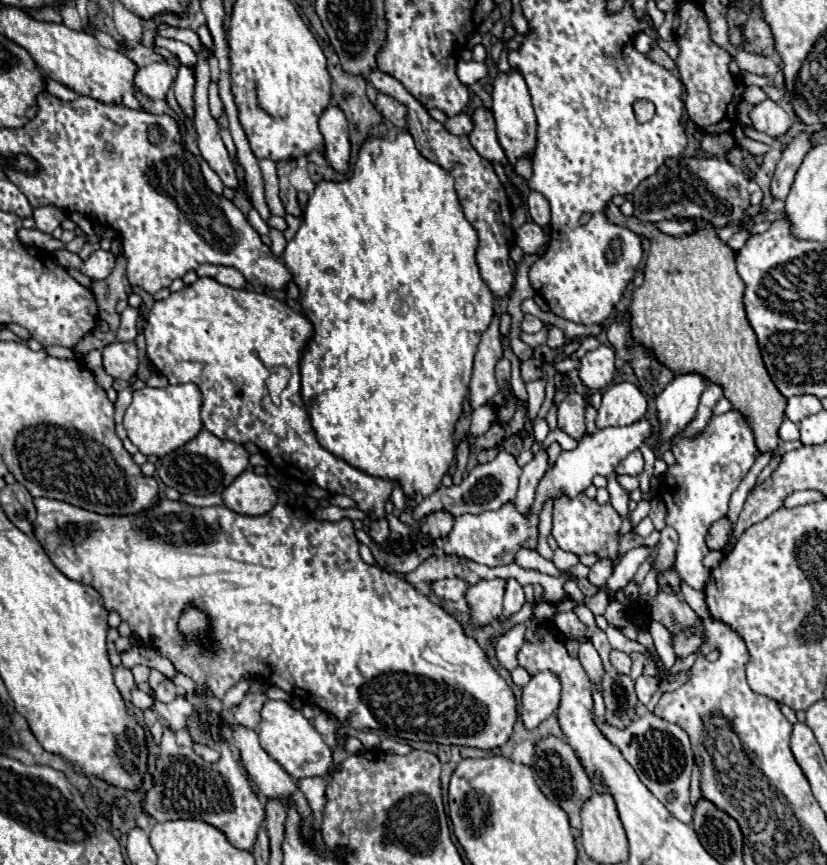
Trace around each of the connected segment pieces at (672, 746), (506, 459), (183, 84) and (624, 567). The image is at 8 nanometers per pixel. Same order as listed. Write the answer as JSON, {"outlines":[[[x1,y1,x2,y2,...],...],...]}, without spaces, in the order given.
{"outlines":[[[646,712,642,714,638,720,632,722,632,726,628,730,612,730,612,726,600,722,594,716,594,722,598,724,600,732,622,752,624,760,634,768,634,772,638,774,638,778,642,780,642,784,684,824,692,822,692,812,694,806,690,802,690,770,692,770,692,748,690,748,690,740,688,734,656,716,654,712]],[[506,450,498,452,498,456,488,462,488,464,480,464,476,466,464,480,460,486,450,486,450,488,444,488,440,486,434,494,426,496,418,506,410,508,406,504,406,496,400,488,396,488,392,492,392,504,400,510,400,512,408,512,412,518,420,520,424,518,426,514,430,512,436,512,436,510,444,510,444,512,450,512,454,518,456,516,462,516,462,514,482,514,482,512,490,512,490,510,498,510,500,506,512,502,516,498,516,490,518,490,518,478,520,478,520,468,516,464,516,458,512,454,508,454]],[[180,66,178,70,178,78,176,78,176,84,174,84,174,92,176,92,176,100,182,108,182,112,194,122,194,102,192,102,192,96,194,96,194,74,190,68,186,66]],[[636,546,636,548,632,548,632,550,628,550,624,554,622,562,616,566,616,570,612,572,612,576,606,582,606,588,610,590,610,598,614,598,614,592,624,588,632,580,632,576,638,570,638,566,644,564,650,558,652,552,654,550,650,546]]]}

